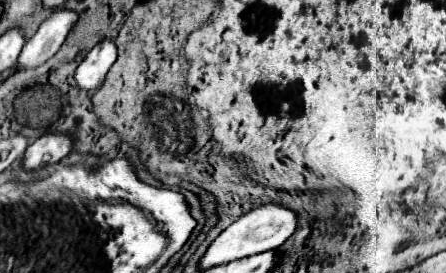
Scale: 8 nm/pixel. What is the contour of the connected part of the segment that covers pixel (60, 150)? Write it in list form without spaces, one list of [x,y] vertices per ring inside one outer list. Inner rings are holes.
[[[69,133],[43,135],[27,147],[23,155],[23,167],[37,169],[47,163],[61,161],[73,149],[73,143],[75,143],[75,135],[69,135]]]

